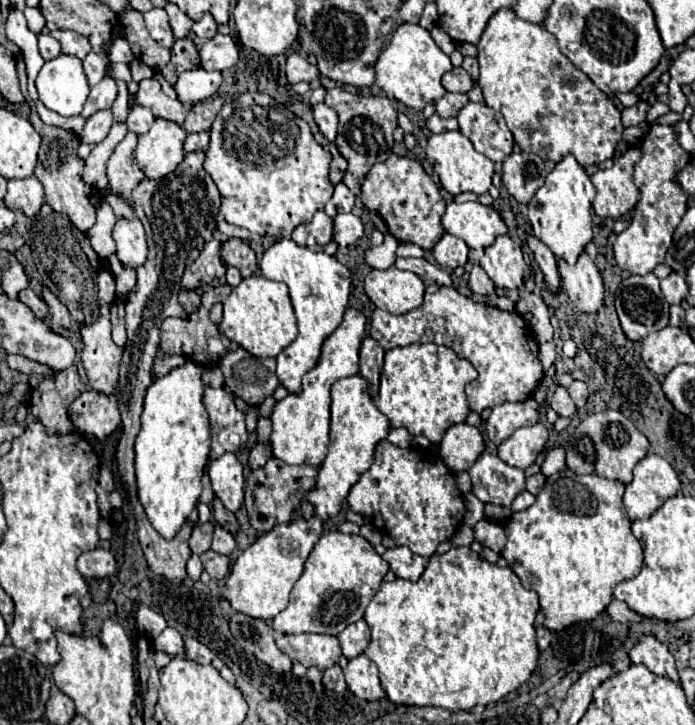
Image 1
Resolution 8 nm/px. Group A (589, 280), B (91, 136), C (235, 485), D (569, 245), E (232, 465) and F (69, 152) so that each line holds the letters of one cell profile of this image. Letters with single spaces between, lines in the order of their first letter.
A
B
C E
D
F

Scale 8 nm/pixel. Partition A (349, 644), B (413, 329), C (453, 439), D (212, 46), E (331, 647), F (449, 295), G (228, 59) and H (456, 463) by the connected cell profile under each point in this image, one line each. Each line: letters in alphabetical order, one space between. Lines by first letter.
A
B F
C H
D G
E

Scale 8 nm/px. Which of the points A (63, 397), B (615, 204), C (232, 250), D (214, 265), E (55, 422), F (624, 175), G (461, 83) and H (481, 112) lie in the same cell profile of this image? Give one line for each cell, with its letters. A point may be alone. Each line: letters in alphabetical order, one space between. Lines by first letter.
A E
B F
C
D
G
H

